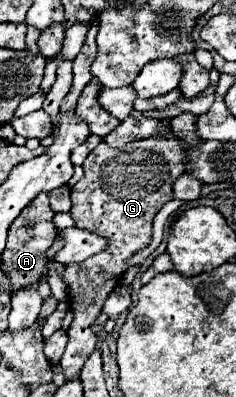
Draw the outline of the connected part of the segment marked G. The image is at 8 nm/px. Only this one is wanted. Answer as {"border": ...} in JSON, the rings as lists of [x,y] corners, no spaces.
{"border":[[[173,132],[167,136],[151,136],[139,142],[131,142],[123,148],[111,148],[105,140],[101,140],[99,146],[85,158],[85,176],[71,188],[73,206],[69,214],[79,228],[109,236],[109,246],[107,250],[87,258],[83,264],[65,266],[63,272],[63,280],[69,288],[69,304],[75,312],[75,320],[67,328],[69,342],[59,360],[67,380],[79,378],[85,360],[95,350],[97,336],[91,324],[101,314],[103,302],[127,270],[127,258],[151,242],[153,218],[161,206],[171,200],[171,186],[185,172],[183,160],[183,144]]]}

